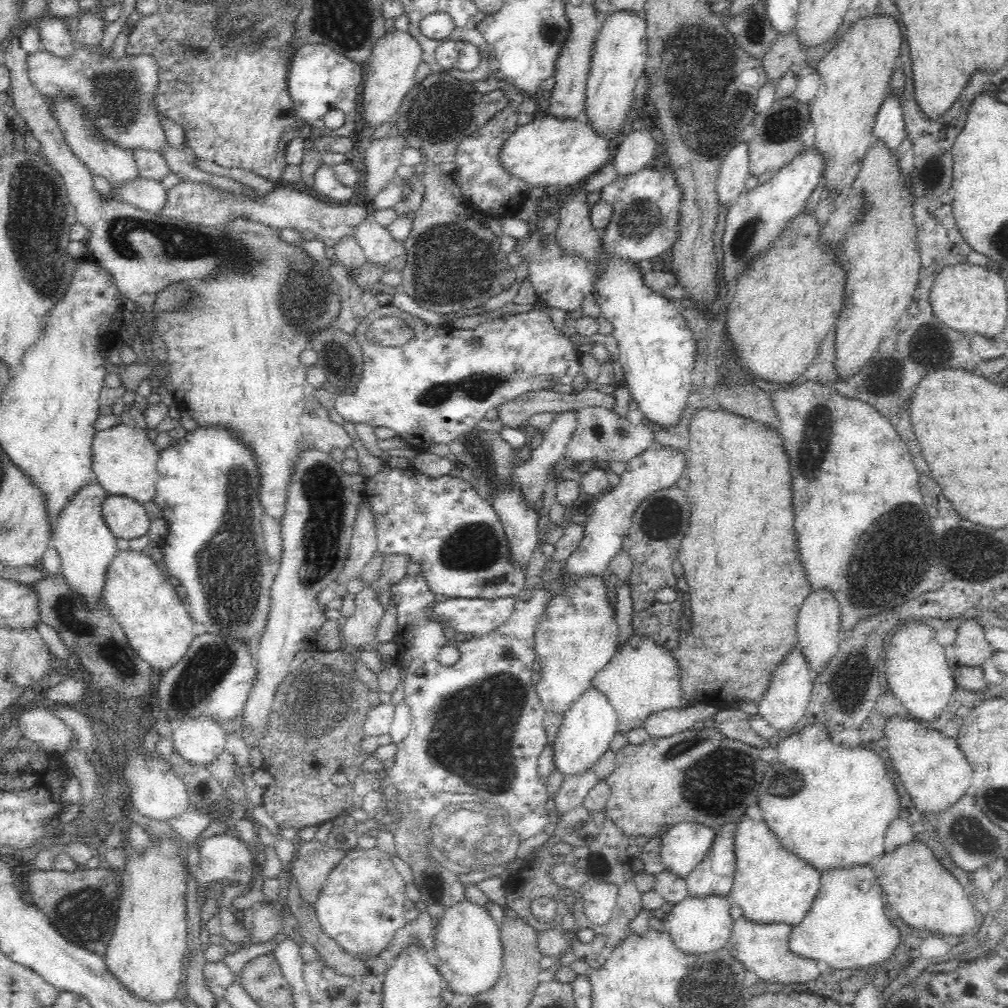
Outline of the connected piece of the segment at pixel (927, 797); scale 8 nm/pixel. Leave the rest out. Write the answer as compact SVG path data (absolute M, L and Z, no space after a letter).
M900 713L890 715L885 722L884 743L888 758L898 772L902 784L905 786L916 807L929 815L936 814L936 810L954 804L962 793L966 793L972 768L958 746L957 738L944 735L938 728L939 724L925 723L912 716Z

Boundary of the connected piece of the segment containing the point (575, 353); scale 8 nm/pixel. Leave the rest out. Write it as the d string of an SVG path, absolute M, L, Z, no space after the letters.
M378 307L374 308L371 312L364 313L362 312L361 317L359 319L358 326L356 326L356 330L354 331L353 337L354 340L360 345L363 359L364 359L364 377L362 378L361 384L356 388L356 392L351 395L348 394L337 394L338 388L332 388L331 391L334 394L334 403L332 406L336 408L338 414L342 416L344 421L348 422L362 422L365 424L369 424L372 427L388 427L395 431L396 435L401 437L404 442L407 442L412 446L412 452L422 451L426 447L432 444L449 444L449 442L458 436L462 436L462 434L476 428L476 424L484 419L486 412L494 407L498 408L502 403L508 402L508 400L512 400L520 394L524 394L529 390L534 389L552 389L557 385L570 385L574 382L574 378L580 373L580 357L581 354L574 344L568 340L566 335L558 332L555 326L552 323L552 319L546 310L540 309L532 309L525 313L514 313L511 316L502 316L500 318L492 318L492 320L484 320L484 322L480 322L478 326L475 328L468 329L459 329L450 326L444 326L441 328L436 328L434 325L428 325L424 320L420 319L418 316L414 316L414 314L410 314L408 312L402 312L402 319L408 323L408 325L412 325L414 327L414 333L416 336L412 338L412 342L408 342L408 344L404 344L404 346L378 346L376 344L370 344L367 341L367 333L368 327L370 323L374 320L374 318L380 318L382 316L382 312L378 312Z

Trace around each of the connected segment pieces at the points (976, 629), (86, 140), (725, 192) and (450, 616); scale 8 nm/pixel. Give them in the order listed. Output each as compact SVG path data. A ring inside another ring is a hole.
M970 617L958 626L952 645L960 665L981 665L994 651L985 638L985 627L976 617Z
M50 101L50 106L59 121L65 141L69 144L74 155L86 166L88 173L94 176L102 176L102 178L108 180L108 184L111 186L110 194L118 196L120 188L141 178L140 170L135 160L135 152L126 151L126 149L122 149L120 146L114 146L114 144L105 142L105 140L96 139L96 131L92 129L92 123L86 123L82 119L78 105L74 105L70 101L56 105L54 101Z
M745 136L722 160L716 186L720 205L733 204L742 192L744 182L750 175L749 157L748 138Z
M506 596L496 599L488 598L450 598L444 602L439 602L431 608L431 614L441 620L448 621L448 625L455 633L462 633L468 637L484 636L486 632L492 632L494 628L498 628L510 618L510 614L514 611L515 598Z

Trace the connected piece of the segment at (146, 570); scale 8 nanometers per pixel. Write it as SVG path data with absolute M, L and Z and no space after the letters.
M129 548L122 549L110 559L110 564L106 568L104 586L102 586L103 602L120 624L133 651L150 663L151 668L160 670L172 668L184 657L195 636L190 610L184 608L181 598L176 594L173 585L168 582L166 575L164 569L156 566L156 562L148 554L144 554L142 551L136 552L136 550Z

